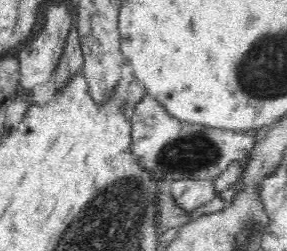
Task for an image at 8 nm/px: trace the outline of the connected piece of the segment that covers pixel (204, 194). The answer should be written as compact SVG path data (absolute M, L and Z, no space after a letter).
M184 179L172 181L168 188L168 197L175 206L185 213L199 209L215 199L215 188L212 180Z

